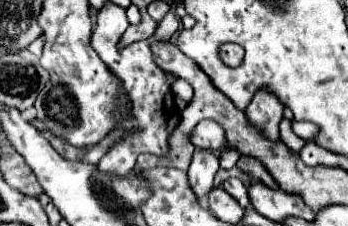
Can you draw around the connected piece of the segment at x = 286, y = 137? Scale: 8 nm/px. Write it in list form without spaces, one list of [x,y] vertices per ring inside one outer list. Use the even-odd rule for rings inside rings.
[[[282,118],[282,122],[280,122],[280,138],[288,144],[290,150],[298,152],[298,140],[302,140],[302,138],[298,138],[298,136],[292,132],[290,120],[286,120],[286,118]]]

